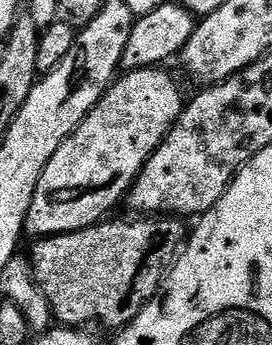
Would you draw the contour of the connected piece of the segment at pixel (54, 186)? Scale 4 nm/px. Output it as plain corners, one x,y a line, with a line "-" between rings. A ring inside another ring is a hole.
167,68
133,69
125,72
105,93
104,98
90,112
79,127
75,129
54,151
50,163
38,179
30,211
24,220
24,233
32,239
53,237
59,233
73,233
79,229
89,229
107,218
116,204
125,200
126,194
144,170
144,164
151,159
168,133
176,126
180,114
184,112
186,96
180,85
167,73

